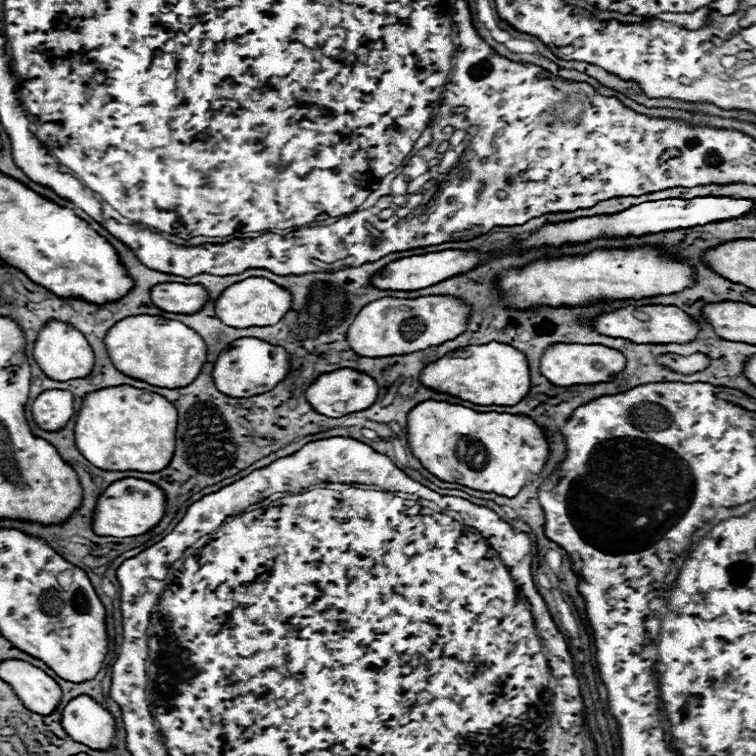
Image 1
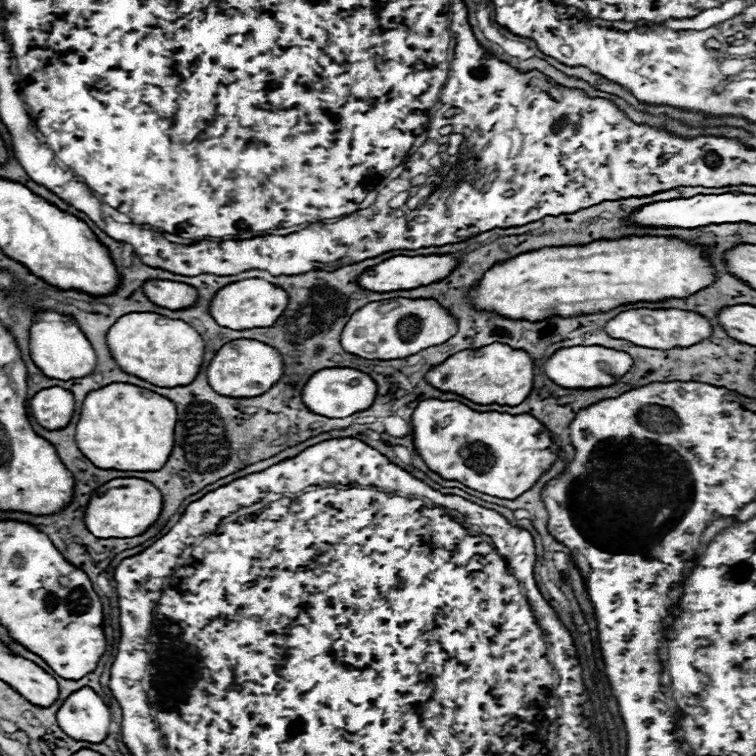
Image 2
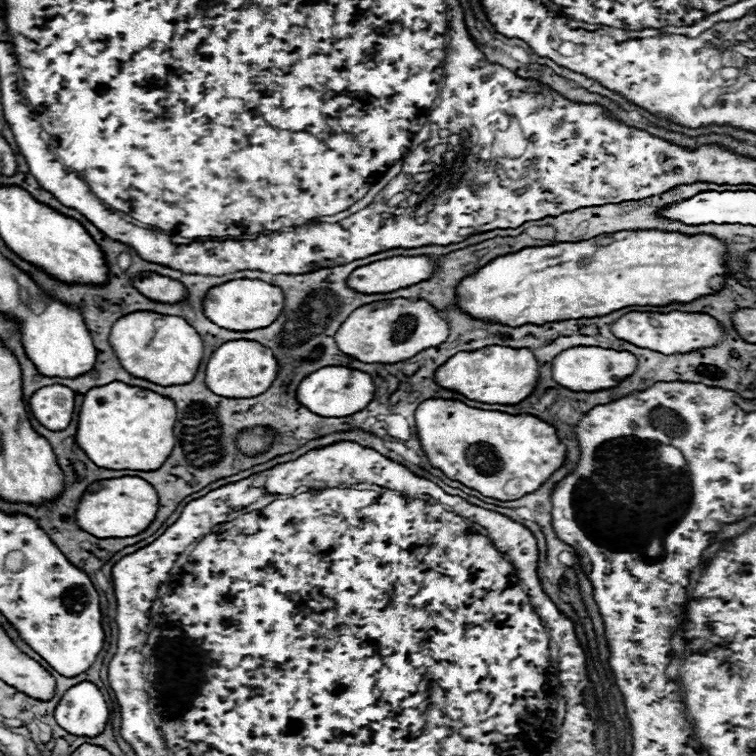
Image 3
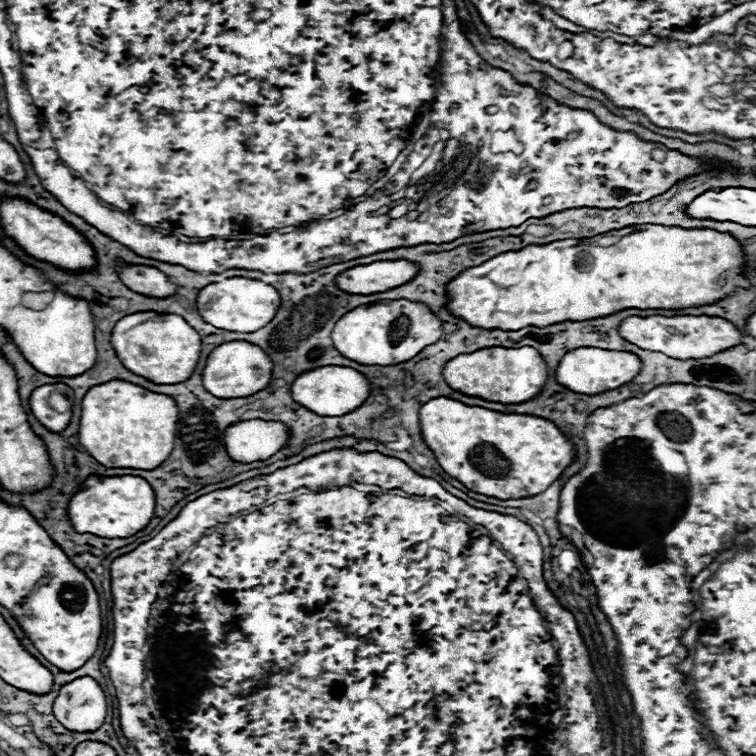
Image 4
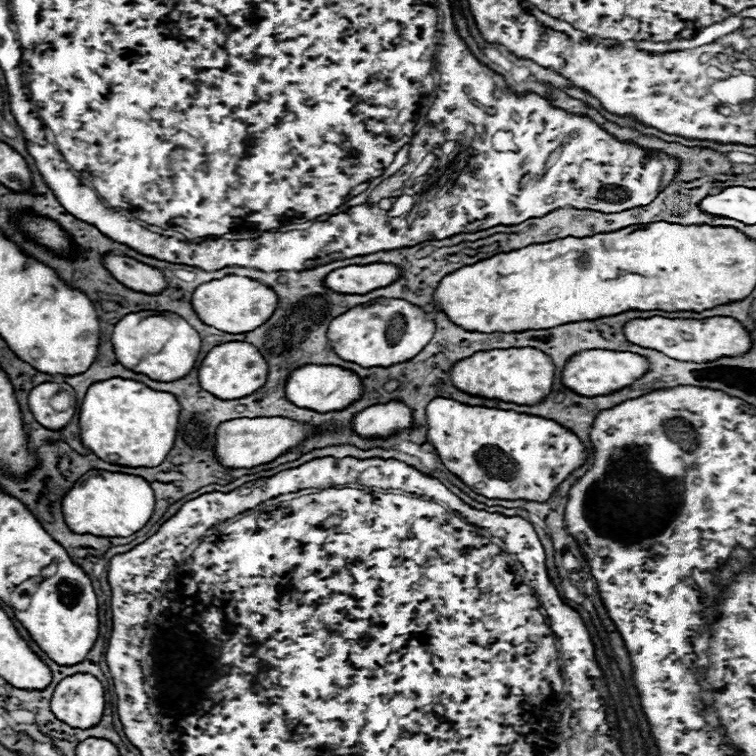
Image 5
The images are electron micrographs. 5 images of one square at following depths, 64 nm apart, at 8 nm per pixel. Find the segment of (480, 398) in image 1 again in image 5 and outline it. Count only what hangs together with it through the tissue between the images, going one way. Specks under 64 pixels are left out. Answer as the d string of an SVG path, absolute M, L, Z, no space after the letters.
M536 348L484 350L458 360L450 368L452 384L466 394L482 396L490 400L514 402L514 404L528 404L528 406L538 404L548 396L552 388L552 378L554 378L552 358Z

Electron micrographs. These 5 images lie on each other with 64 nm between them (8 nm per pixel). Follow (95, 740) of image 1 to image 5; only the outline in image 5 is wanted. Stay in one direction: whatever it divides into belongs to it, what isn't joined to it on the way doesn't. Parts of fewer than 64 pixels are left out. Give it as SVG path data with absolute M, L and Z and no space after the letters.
M90 674L68 676L56 686L50 708L72 728L92 728L104 714L104 688Z

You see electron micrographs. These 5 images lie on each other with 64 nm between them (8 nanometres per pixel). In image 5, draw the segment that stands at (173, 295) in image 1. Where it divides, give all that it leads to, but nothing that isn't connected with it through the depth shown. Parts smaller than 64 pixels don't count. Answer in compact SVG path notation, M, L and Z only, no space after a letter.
M110 254L110 256L104 256L104 264L106 268L110 268L114 278L130 290L146 292L146 294L160 294L168 286L160 270L146 266L134 258Z

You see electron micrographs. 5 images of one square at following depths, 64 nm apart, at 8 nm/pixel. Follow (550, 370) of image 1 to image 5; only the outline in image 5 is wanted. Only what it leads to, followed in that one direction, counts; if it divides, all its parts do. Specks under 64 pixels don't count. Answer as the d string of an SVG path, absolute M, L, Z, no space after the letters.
M582 350L574 354L564 370L562 370L562 384L580 396L604 396L616 392L624 386L630 386L638 380L638 376L646 374L648 360L634 352L612 352L612 350Z

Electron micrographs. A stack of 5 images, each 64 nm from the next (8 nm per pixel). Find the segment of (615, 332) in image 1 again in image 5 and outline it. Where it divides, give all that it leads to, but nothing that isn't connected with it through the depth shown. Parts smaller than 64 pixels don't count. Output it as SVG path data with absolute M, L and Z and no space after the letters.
M664 316L634 318L624 324L624 336L628 342L638 344L642 348L652 348L674 360L698 362L698 364L710 362L722 356L738 356L750 350L750 336L742 328L742 324L736 322L734 318L724 318L724 316L714 316L704 320L664 318Z

